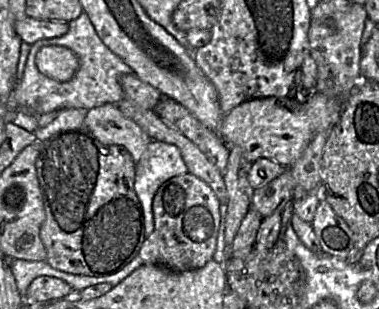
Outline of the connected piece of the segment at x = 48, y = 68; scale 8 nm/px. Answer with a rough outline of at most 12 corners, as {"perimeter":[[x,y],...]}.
{"perimeter":[[42,47],[38,70],[58,82],[74,77],[78,56],[67,47]]}

